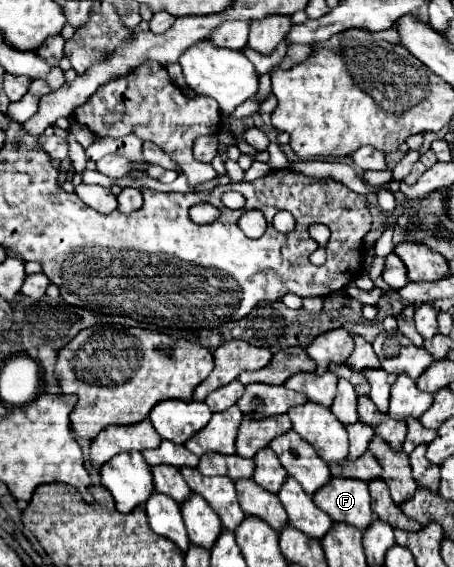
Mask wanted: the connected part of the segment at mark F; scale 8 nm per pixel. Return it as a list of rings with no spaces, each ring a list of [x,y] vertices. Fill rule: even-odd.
[[[333,477],[331,485],[319,489],[313,501],[335,523],[347,523],[361,531],[375,519],[371,513],[369,489],[367,485],[359,485],[359,481],[339,481]]]

